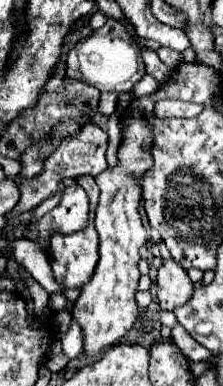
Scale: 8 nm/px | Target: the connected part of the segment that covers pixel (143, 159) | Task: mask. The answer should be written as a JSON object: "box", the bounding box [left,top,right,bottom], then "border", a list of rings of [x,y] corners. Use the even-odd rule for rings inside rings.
{"box":[72,109,152,355],"border":[[[122,109],[118,115],[122,125],[122,139],[118,145],[118,163],[96,177],[100,187],[100,199],[96,207],[96,231],[100,235],[100,261],[88,285],[82,287],[82,295],[76,299],[72,317],[84,329],[84,351],[86,355],[100,355],[104,347],[118,343],[134,325],[138,307],[134,293],[138,291],[138,249],[148,241],[142,225],[138,205],[142,197],[140,179],[152,167],[152,129],[140,111]]]}

